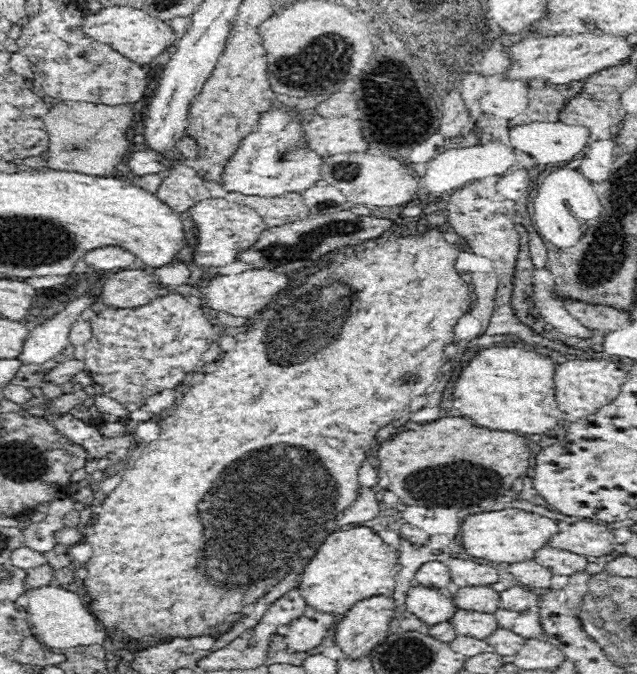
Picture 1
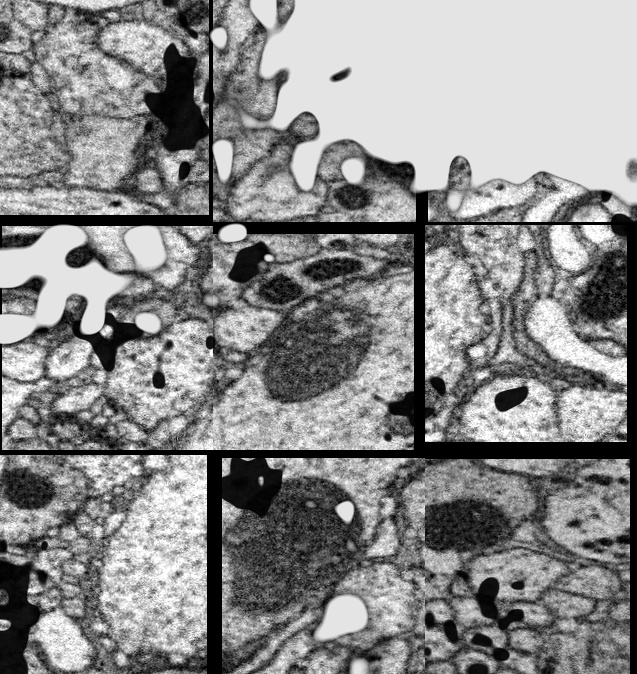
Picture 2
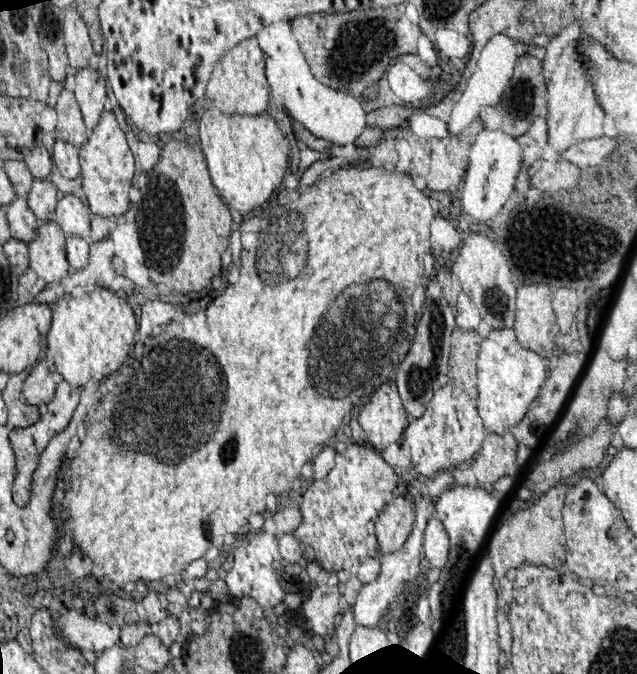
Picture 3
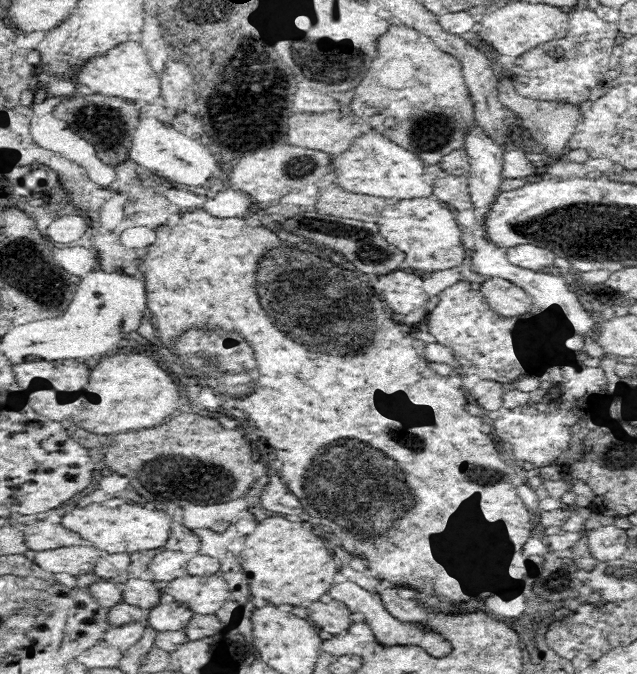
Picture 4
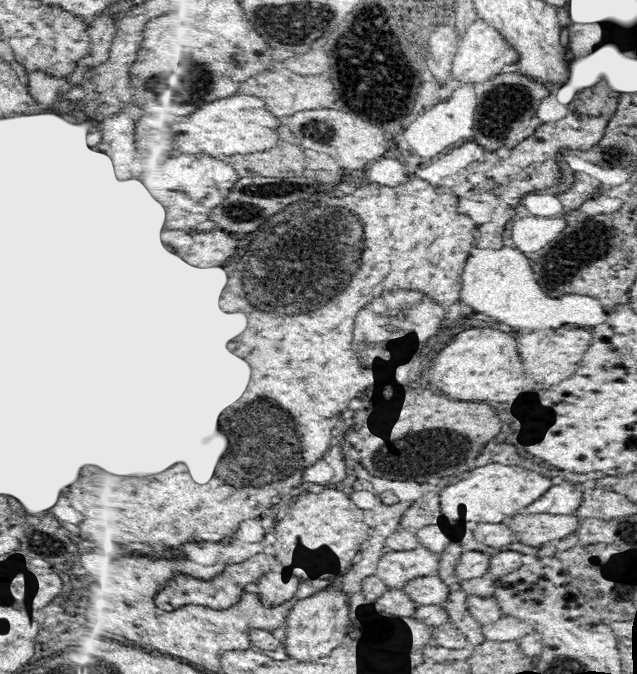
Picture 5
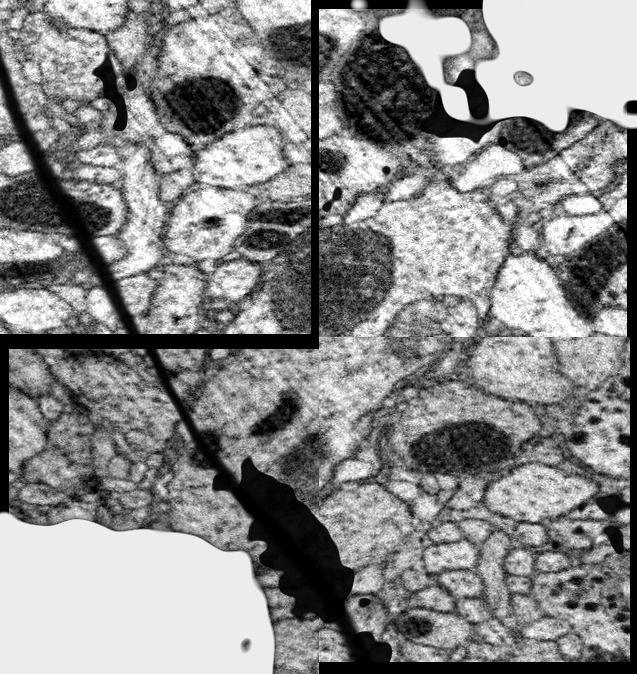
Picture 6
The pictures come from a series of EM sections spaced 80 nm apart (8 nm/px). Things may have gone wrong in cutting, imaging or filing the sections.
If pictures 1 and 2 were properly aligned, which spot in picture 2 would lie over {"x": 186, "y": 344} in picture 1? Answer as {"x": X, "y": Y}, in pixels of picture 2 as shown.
{"x": 203, "y": 372}

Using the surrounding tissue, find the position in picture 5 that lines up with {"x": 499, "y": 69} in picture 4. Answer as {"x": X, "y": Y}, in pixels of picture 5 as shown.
{"x": 107, "y": 31}

